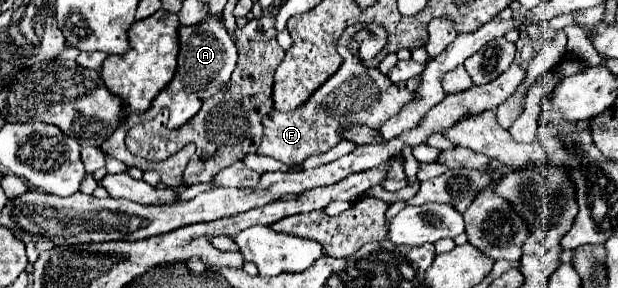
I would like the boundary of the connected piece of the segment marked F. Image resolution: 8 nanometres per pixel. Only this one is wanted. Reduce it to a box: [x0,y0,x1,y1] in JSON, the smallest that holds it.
[258,23,414,165]

